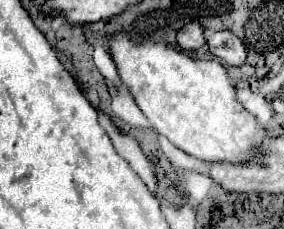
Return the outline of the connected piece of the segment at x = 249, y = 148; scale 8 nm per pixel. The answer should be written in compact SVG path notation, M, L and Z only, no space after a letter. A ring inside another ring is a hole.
M126 31L108 39L122 85L132 93L156 133L202 161L248 161L268 137L256 119L236 101L234 85L214 59L192 59L166 41L134 41Z

